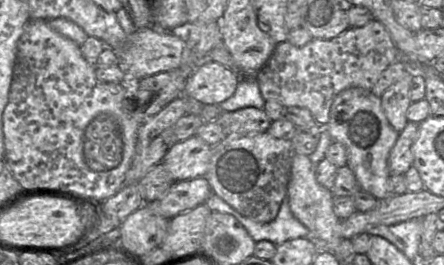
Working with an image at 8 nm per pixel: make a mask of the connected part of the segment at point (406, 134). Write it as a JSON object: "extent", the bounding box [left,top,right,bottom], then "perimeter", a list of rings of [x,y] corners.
{"extent":[388,122,419,175],"perimeter":[[[408,122],[405,128],[399,133],[388,157],[390,174],[404,175],[412,166],[414,160],[412,145],[417,138],[418,128],[419,123]]]}

